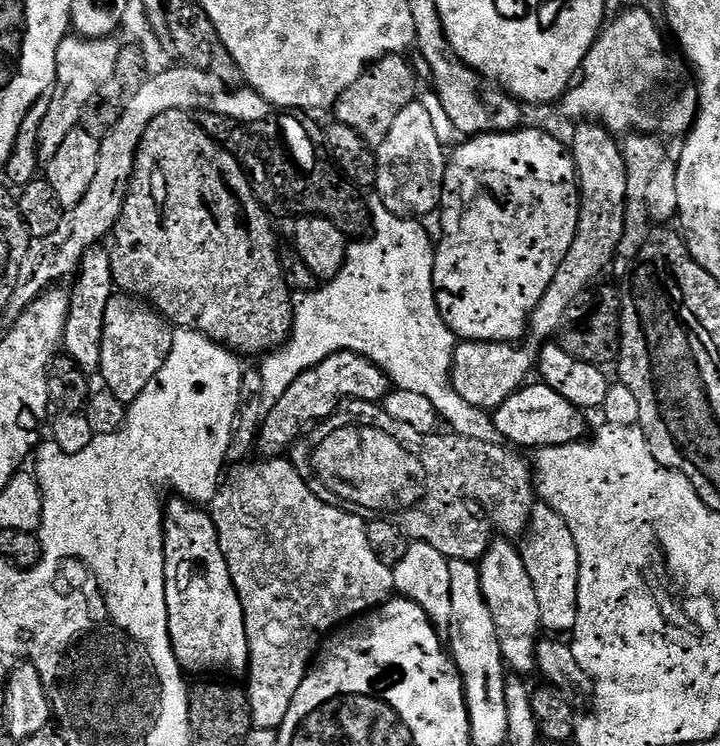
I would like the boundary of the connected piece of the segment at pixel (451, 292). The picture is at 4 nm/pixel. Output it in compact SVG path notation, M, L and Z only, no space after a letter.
M521 127L514 132L492 132L488 136L473 136L463 141L464 145L456 153L449 155L444 170L444 193L440 199L440 224L444 227L444 237L438 240L436 261L434 262L434 286L436 287L436 305L440 317L446 326L461 341L493 340L496 344L516 342L520 335L530 328L529 316L538 306L542 294L546 294L546 286L554 278L562 258L570 250L574 242L574 234L578 230L580 217L580 185L576 179L576 164L572 161L569 149L564 148L548 132L539 132L536 128Z

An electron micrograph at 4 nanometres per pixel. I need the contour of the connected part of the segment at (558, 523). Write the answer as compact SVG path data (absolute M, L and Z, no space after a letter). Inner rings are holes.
M538 502L533 506L528 531L522 540L522 555L530 582L534 582L534 594L538 594L543 627L553 628L556 634L571 633L578 618L578 549L570 527L551 505Z

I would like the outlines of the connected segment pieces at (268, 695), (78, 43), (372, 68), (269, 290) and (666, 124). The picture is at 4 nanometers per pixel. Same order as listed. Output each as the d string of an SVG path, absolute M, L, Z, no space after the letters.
M264 458L261 461L261 464L248 464L245 468L238 469L232 477L229 475L219 485L216 496L210 501L210 515L214 526L218 530L222 554L226 558L226 566L230 566L230 578L234 582L236 593L242 602L242 610L244 611L249 663L246 673L246 679L248 679L246 691L248 701L252 707L252 723L257 728L279 729L280 723L284 721L290 710L290 702L294 702L294 694L298 694L298 686L302 686L302 682L308 675L310 665L313 663L325 637L333 630L339 629L345 622L363 616L365 612L370 612L374 608L379 608L385 600L393 595L394 589L392 586L392 569L386 567L382 562L378 562L374 550L370 550L368 526L365 521L360 520L354 514L346 514L342 510L338 510L336 505L328 503L324 496L317 494L302 475L301 469L293 466L291 459Z
M79 34L64 37L58 46L56 82L50 89L46 118L42 118L41 137L48 138L52 132L53 141L59 142L66 138L66 134L80 127L80 119L90 98L94 98L94 94L98 94L98 90L102 90L102 86L106 86L106 82L110 82L110 77L114 75L121 47L121 41L116 41L116 38L89 40Z
M401 53L384 56L369 65L367 71L360 76L358 82L344 91L334 105L335 123L350 126L362 142L369 144L374 150L386 142L386 134L390 134L390 126L394 126L394 118L402 114L403 103L413 103L418 90L416 76L411 66L404 60Z
M167 112L158 114L150 126L146 126L146 134L136 151L136 165L132 171L132 181L128 184L128 193L122 206L122 214L118 218L114 229L116 245L112 248L110 259L112 262L112 283L121 293L127 293L135 298L143 298L157 310L171 325L180 330L201 332L209 336L220 347L228 349L241 357L263 357L280 348L288 340L292 330L293 293L284 280L284 265L281 253L276 253L276 236L272 233L273 217L261 206L256 195L252 193L252 186L248 183L243 168L227 148L216 143L209 133L200 127L199 123L187 112Z
M628 8L601 31L588 51L578 79L559 101L558 108L564 111L566 119L600 124L613 134L649 133L660 138L683 138L692 131L696 112L700 109L700 90L689 65L683 59L675 60L668 53L668 44L656 25L656 19L645 8Z

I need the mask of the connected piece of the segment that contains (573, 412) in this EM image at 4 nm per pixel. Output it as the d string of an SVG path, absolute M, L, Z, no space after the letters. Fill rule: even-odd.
M543 382L531 384L506 398L506 402L502 402L499 408L495 409L494 423L497 435L513 440L517 444L515 445L517 449L532 448L531 450L560 447L563 444L583 441L586 436L585 413L575 408L566 398L562 398L562 394L558 394L558 390L554 390L550 385Z

